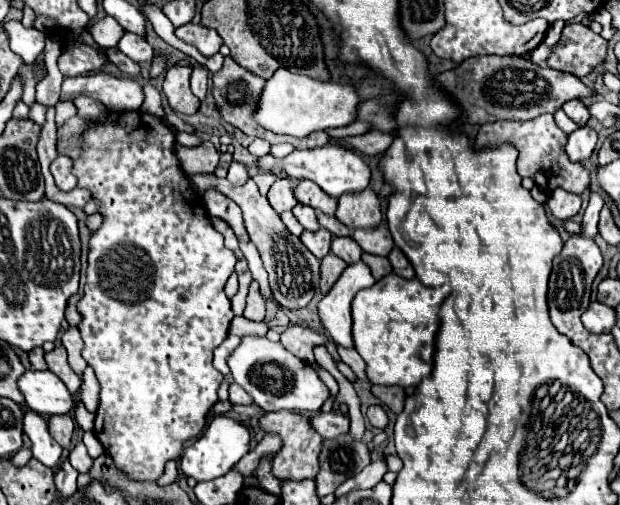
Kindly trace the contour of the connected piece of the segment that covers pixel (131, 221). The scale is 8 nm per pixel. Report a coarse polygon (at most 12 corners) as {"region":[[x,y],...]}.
{"region":[[145,111],[81,133],[95,435],[157,481],[217,403],[237,263]]}

